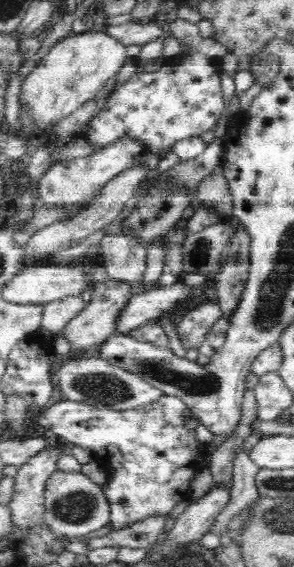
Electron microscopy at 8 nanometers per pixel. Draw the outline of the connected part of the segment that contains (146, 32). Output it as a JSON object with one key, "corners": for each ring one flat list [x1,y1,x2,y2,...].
{"corners":[[155,21,148,24,125,22,118,26,109,26,107,29,105,28,104,32,109,35,109,38,115,39,125,47,131,47,131,45,143,47,151,41,155,41,162,34,161,28]]}

